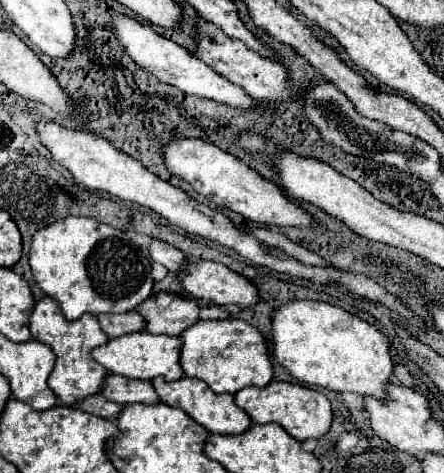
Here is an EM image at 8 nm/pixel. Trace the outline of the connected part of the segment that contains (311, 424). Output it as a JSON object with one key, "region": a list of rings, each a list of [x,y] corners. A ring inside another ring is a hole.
{"region":[[[270,381],[266,387],[244,387],[234,395],[236,405],[246,411],[254,423],[272,423],[276,421],[278,425],[284,427],[294,439],[304,441],[304,439],[318,439],[318,435],[324,435],[330,429],[332,423],[332,411],[330,411],[330,401],[316,389],[304,387],[304,385],[294,385],[294,383],[284,383],[284,381]]]}

